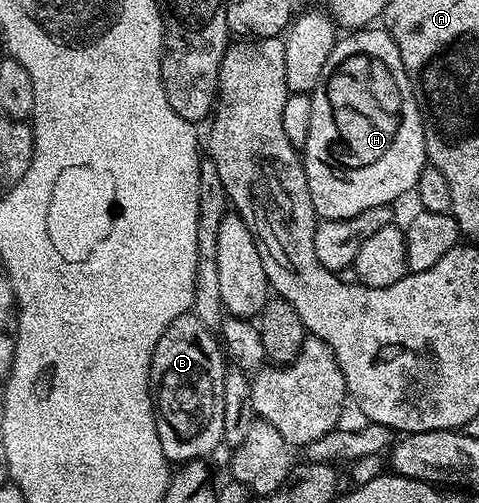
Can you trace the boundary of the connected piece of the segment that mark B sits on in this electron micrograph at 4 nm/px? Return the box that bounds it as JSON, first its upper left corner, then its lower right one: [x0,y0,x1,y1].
[151,310,227,461]

